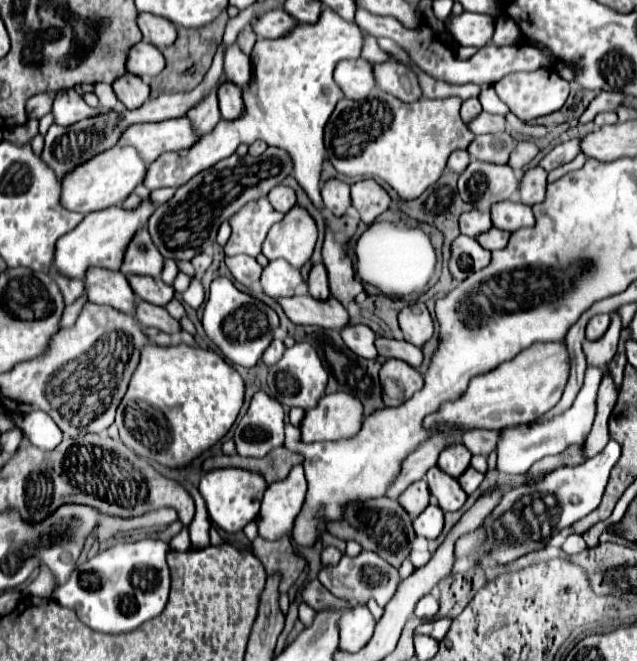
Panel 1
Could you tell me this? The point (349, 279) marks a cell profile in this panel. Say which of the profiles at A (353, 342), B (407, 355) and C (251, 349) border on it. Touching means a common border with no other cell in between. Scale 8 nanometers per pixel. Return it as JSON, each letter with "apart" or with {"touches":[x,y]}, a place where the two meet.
{"A":"apart","B":"apart","C":"apart"}

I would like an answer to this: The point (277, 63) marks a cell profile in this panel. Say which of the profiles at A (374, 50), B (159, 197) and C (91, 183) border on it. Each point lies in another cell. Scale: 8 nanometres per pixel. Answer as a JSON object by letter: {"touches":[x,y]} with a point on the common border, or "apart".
{"A":{"touches":[361,45]},"B":{"touches":[164,186]},"C":{"touches":[144,175]}}

